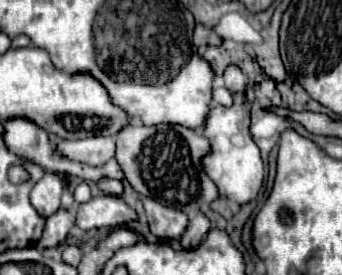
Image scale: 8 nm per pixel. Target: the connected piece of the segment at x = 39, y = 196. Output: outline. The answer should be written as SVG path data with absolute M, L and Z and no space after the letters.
M46 172L34 186L30 194L32 206L42 216L52 216L60 208L60 196L62 196L62 182L60 176L54 172Z

